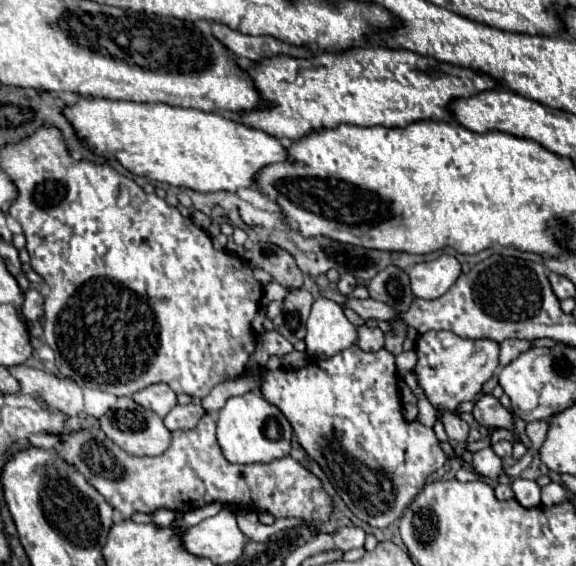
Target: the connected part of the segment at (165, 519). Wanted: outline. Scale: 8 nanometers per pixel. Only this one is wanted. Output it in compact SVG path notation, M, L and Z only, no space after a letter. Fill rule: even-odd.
M161 508L161 510L155 510L153 512L153 524L159 526L159 528L167 528L173 520L175 520L175 512L173 510Z

